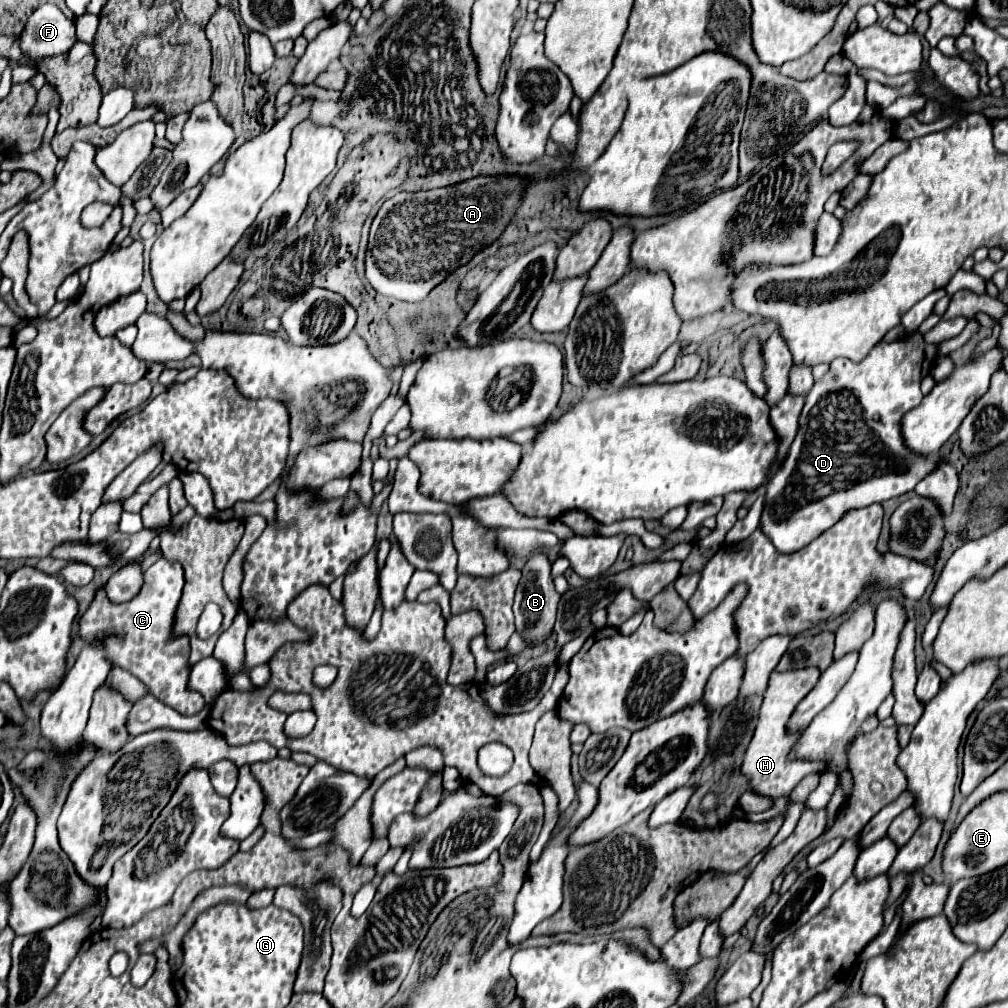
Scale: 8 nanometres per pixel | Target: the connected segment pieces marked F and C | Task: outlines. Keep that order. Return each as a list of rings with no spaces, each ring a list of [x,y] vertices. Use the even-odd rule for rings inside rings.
[[[41,5],[27,19],[23,33],[19,35],[21,49],[31,59],[51,57],[51,53],[63,53],[75,43],[75,23],[65,17],[57,5]]]
[[[161,557],[143,573],[143,587],[129,603],[111,605],[105,591],[101,589],[79,625],[81,635],[87,643],[103,647],[113,665],[119,665],[121,669],[143,681],[151,695],[155,695],[159,701],[173,707],[181,715],[197,715],[207,707],[207,701],[201,693],[191,693],[187,689],[189,641],[187,637],[171,637],[171,621],[181,599],[181,591],[183,567],[177,561],[167,561]],[[109,631],[117,631],[121,635],[101,639],[101,635]]]

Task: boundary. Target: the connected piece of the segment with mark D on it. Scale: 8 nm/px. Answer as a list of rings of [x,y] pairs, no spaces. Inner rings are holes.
[[[915,333],[891,343],[879,341],[861,363],[849,359],[835,359],[829,363],[827,375],[815,381],[805,397],[797,435],[779,473],[767,483],[759,529],[771,539],[779,553],[795,553],[797,549],[803,549],[841,521],[851,509],[863,509],[913,491],[923,477],[937,469],[943,457],[917,455],[907,449],[901,433],[901,417],[909,409],[915,409],[923,399],[919,389],[923,367],[931,367],[935,357],[937,345],[927,345],[923,337]]]

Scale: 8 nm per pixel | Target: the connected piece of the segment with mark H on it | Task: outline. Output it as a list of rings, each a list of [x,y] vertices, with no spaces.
[[[805,667],[805,669],[793,669],[793,671],[773,671],[769,679],[769,687],[765,691],[765,699],[759,713],[759,723],[755,729],[755,735],[749,743],[749,749],[745,753],[741,773],[749,779],[751,789],[759,795],[767,795],[771,799],[777,799],[785,793],[791,793],[797,783],[809,775],[809,773],[823,773],[825,761],[787,761],[789,751],[799,741],[799,733],[791,733],[787,727],[787,721],[799,701],[815,687],[819,679],[819,669]]]

